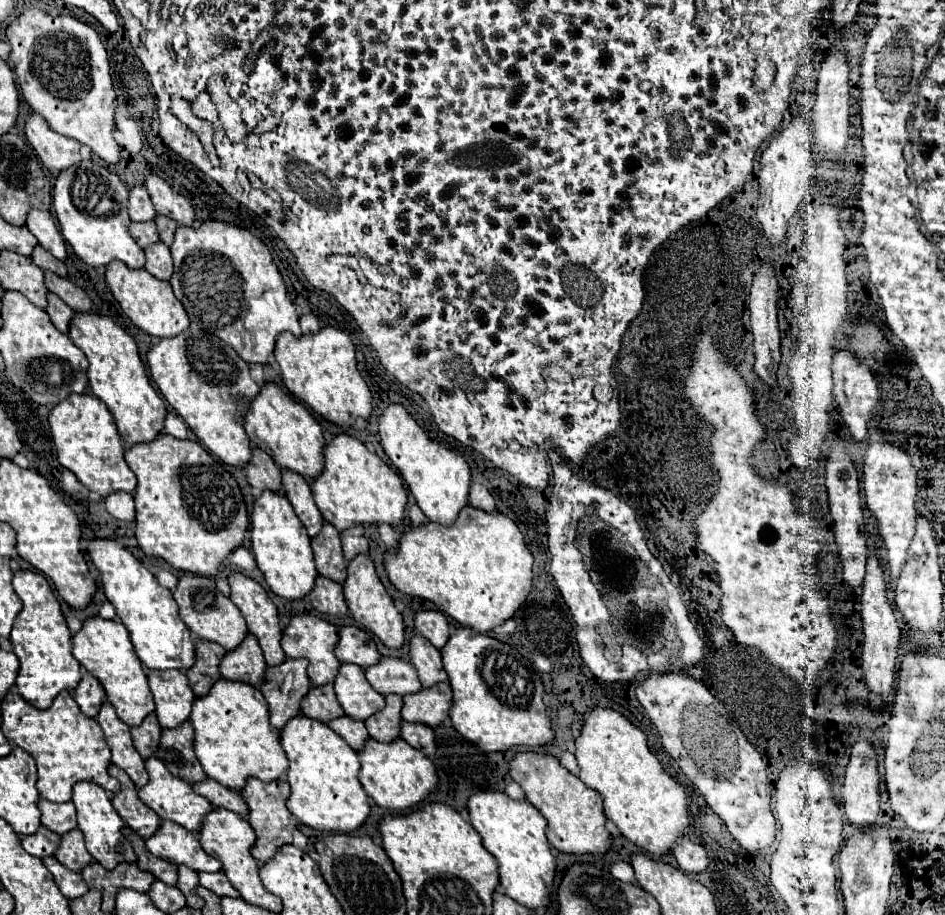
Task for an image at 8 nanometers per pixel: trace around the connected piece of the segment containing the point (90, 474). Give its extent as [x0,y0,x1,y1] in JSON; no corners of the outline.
[48,393,136,497]

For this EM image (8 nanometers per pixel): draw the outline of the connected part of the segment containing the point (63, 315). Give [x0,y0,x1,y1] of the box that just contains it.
[46,293,74,333]

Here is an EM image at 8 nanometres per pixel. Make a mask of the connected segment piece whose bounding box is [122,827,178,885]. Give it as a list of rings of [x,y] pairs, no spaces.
[[[124,827],[122,833],[130,839],[132,847],[134,847],[134,853],[138,857],[138,867],[142,867],[142,871],[148,871],[152,873],[156,879],[168,883],[168,885],[176,885],[176,865],[166,861],[166,859],[158,859],[154,857],[152,853],[148,853],[146,845],[144,845],[144,839],[138,837],[130,827]]]

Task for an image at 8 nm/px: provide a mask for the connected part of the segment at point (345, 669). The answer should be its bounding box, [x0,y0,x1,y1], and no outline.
[334,663,384,719]

